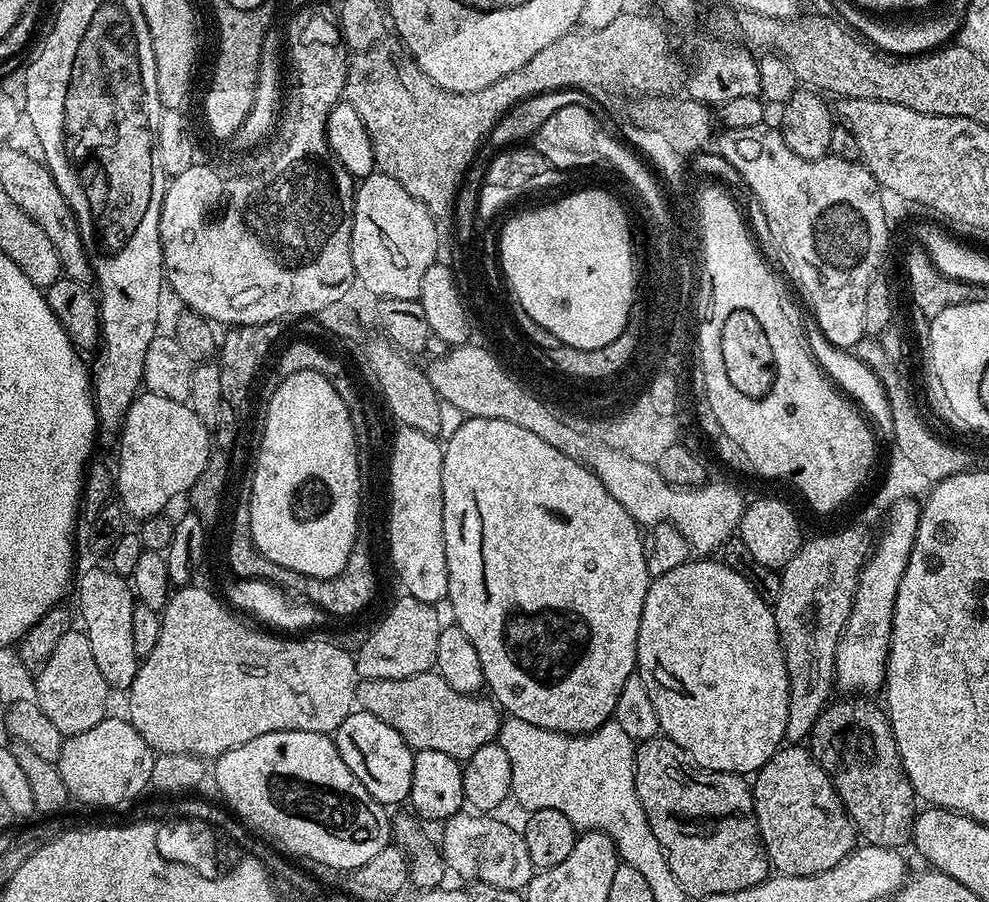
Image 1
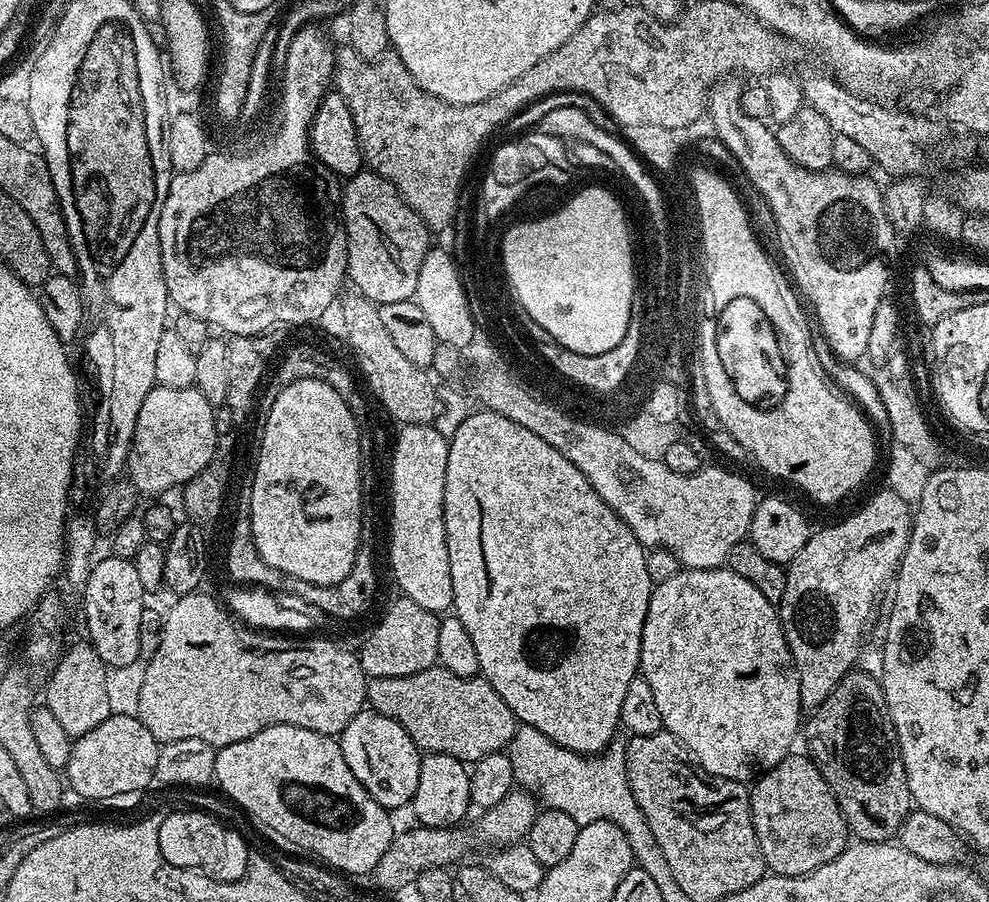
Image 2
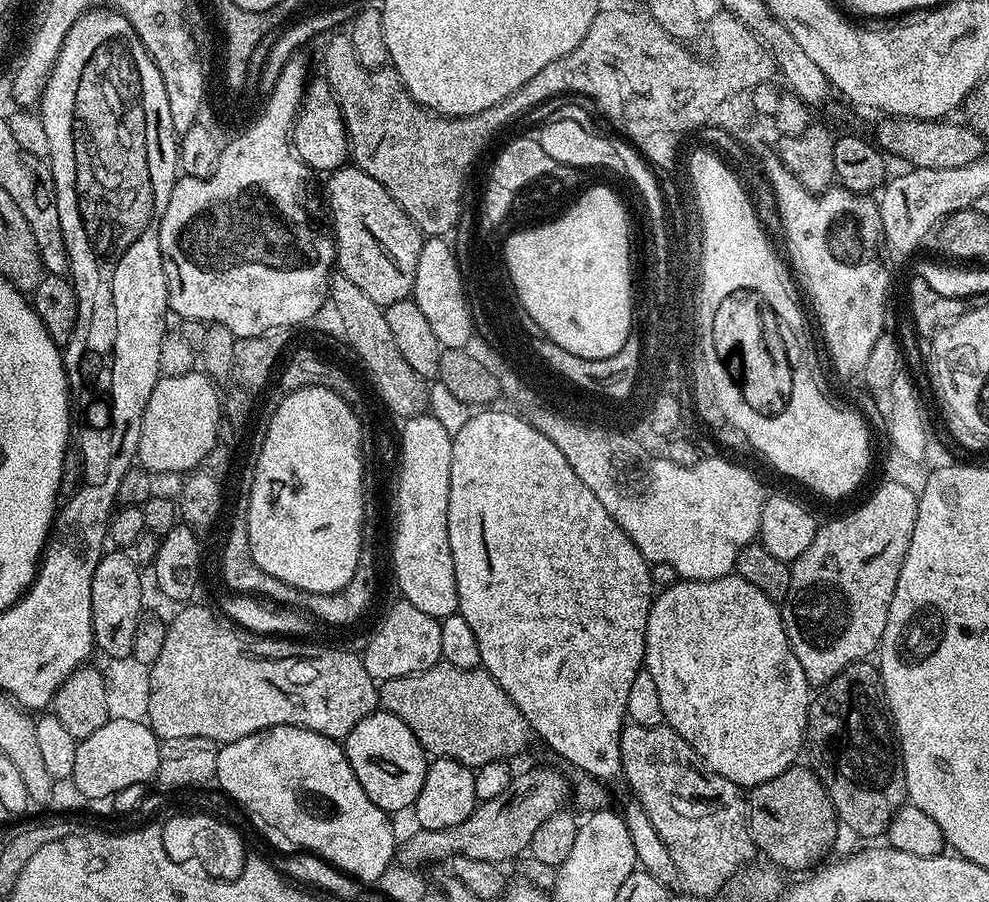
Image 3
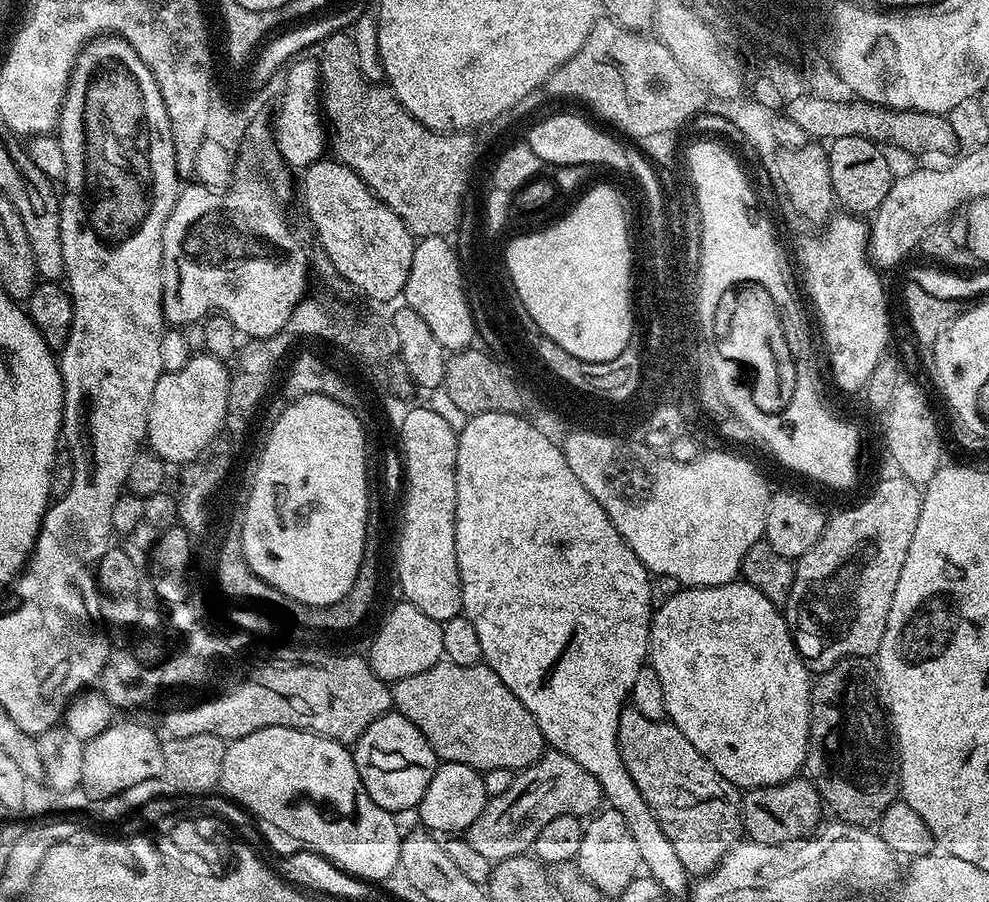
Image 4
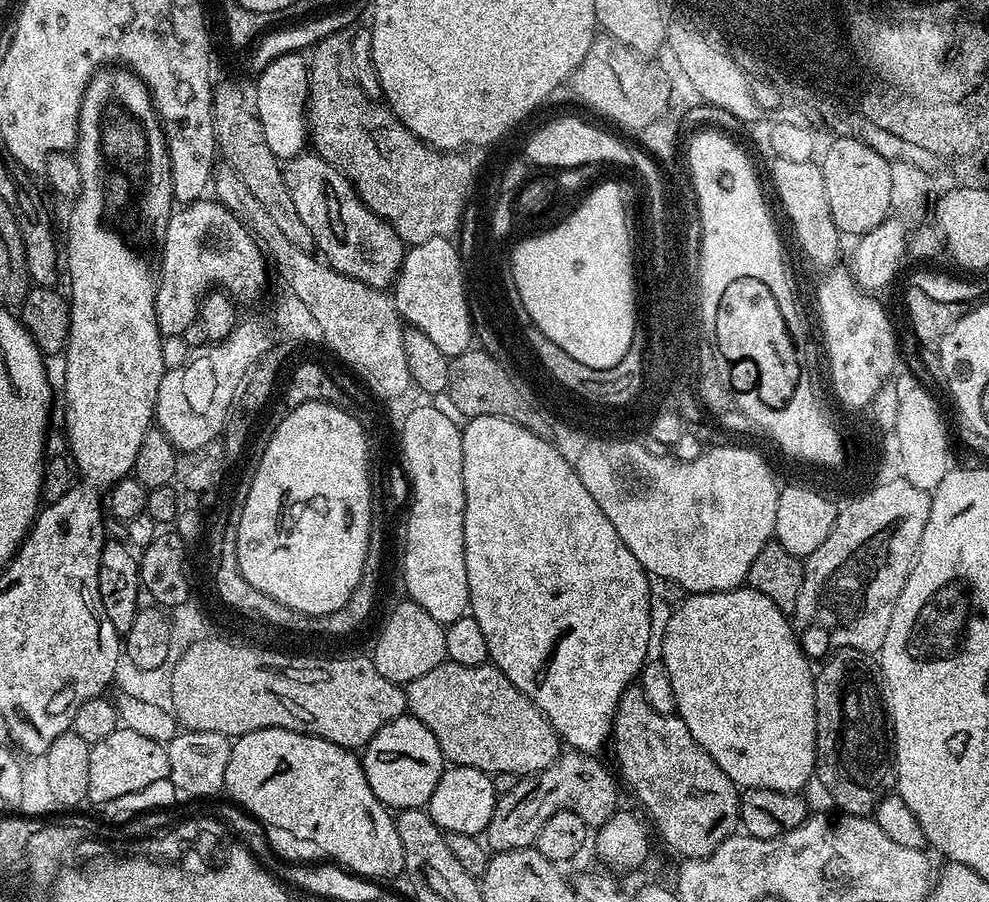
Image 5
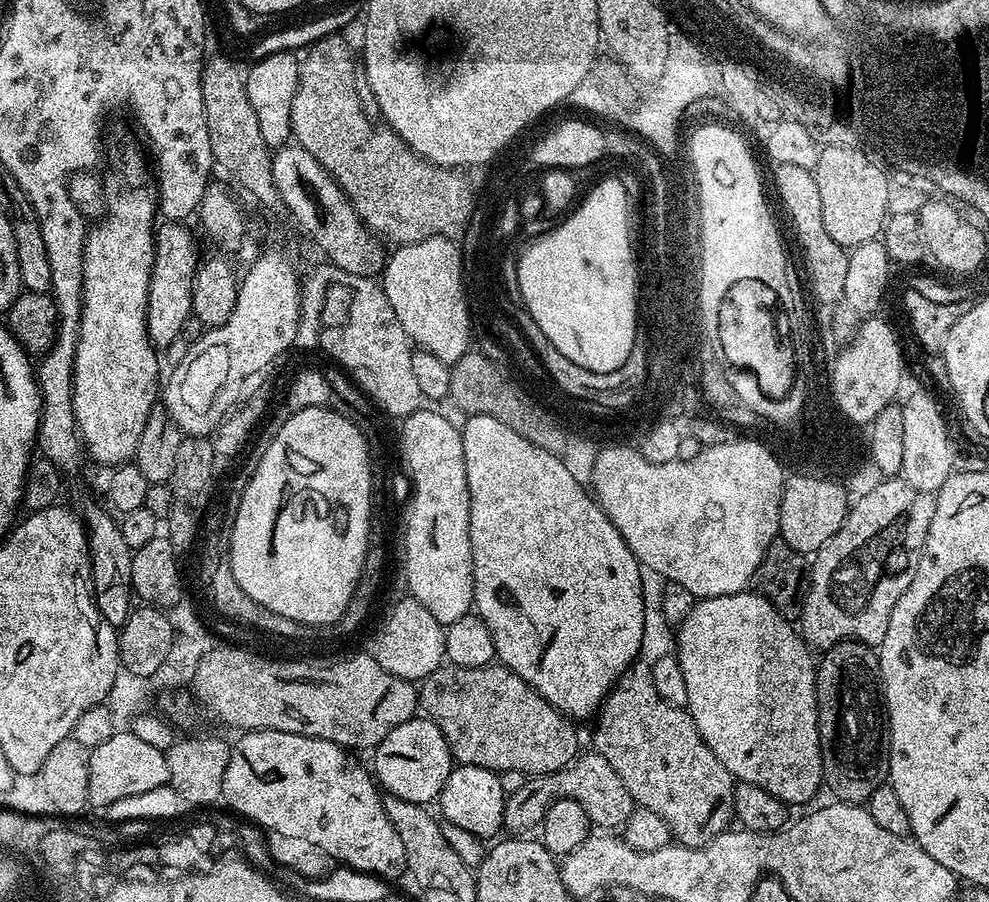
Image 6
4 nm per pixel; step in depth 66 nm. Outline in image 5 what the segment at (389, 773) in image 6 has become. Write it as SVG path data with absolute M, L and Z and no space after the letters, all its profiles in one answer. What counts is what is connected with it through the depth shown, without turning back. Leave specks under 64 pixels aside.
M411 714L394 718L382 726L382 730L378 730L378 734L374 734L362 749L362 763L370 790L374 790L376 797L389 810L424 808L446 767L438 738L434 738L434 734L430 734L430 730L426 730L426 726Z

